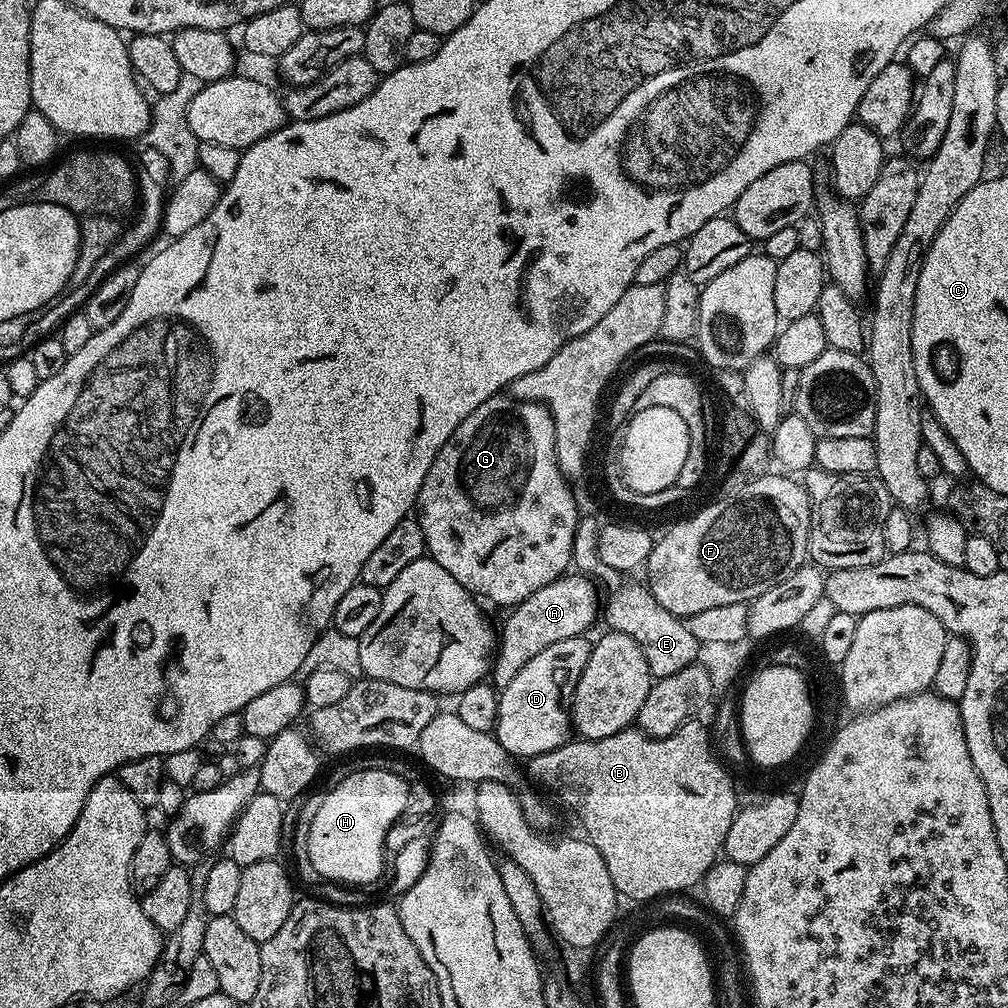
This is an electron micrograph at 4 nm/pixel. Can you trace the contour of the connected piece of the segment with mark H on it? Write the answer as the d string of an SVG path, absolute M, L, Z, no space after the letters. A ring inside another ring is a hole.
M364 768L361 772L352 772L344 776L325 796L319 797L318 814L310 822L310 862L317 877L337 880L340 884L372 884L384 872L386 857L385 840L387 832L397 824L406 813L409 781L403 780L396 772L388 768Z

